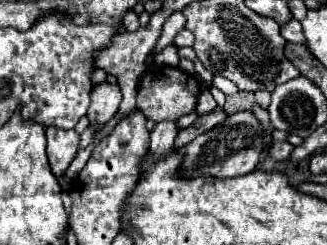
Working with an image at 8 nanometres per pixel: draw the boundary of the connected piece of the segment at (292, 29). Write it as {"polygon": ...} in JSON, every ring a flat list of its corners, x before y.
{"polygon":[[291,20,289,24,285,24,285,26,281,28,281,36,283,36,287,42,303,44,303,46,305,46,305,34,303,34,303,30,301,30,299,20]]}

